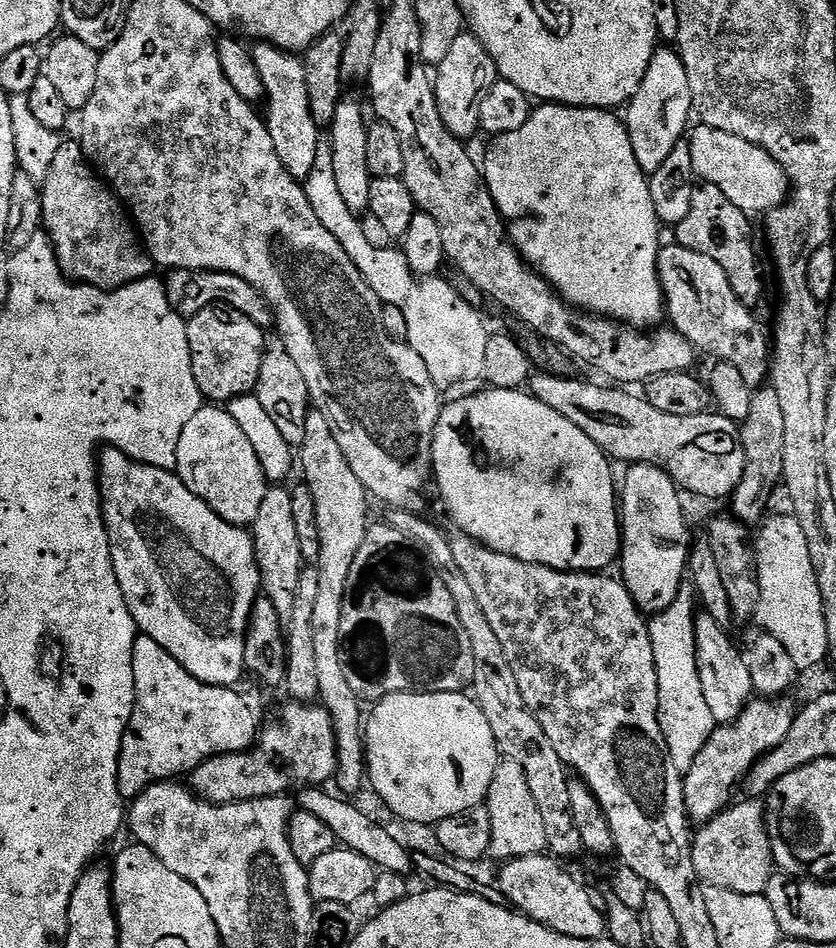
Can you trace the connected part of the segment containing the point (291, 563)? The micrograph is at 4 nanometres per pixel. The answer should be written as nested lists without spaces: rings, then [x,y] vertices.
[[[284,486],[269,487],[266,498],[262,498],[262,507],[258,518],[250,526],[256,561],[260,567],[260,587],[262,594],[274,602],[274,610],[285,622],[291,621],[294,614],[294,602],[298,598],[298,578],[306,567],[299,549],[297,529],[294,527],[291,491]]]

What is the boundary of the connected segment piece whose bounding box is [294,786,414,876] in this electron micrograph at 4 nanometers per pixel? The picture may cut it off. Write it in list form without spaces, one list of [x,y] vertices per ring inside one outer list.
[[[318,786],[303,787],[297,791],[299,794],[294,798],[295,805],[301,811],[310,813],[314,815],[314,818],[319,818],[326,823],[326,826],[334,831],[337,843],[341,847],[354,850],[355,853],[366,857],[379,869],[403,876],[409,875],[408,872],[413,871],[411,853],[391,838],[385,825],[382,825],[377,819],[369,817],[365,810],[360,809],[359,805],[346,801],[349,799],[338,797],[344,799],[340,800],[330,794],[325,794],[324,791],[326,790]]]

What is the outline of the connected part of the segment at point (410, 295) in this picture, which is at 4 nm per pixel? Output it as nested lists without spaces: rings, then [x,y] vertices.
[[[321,143],[318,156],[314,158],[314,170],[310,170],[307,180],[303,181],[306,198],[310,198],[310,206],[314,206],[314,214],[318,214],[318,222],[342,242],[342,250],[350,254],[350,262],[358,266],[358,274],[370,282],[370,290],[378,294],[381,304],[398,306],[402,314],[406,314],[406,330],[410,345],[426,362],[426,370],[430,370],[430,378],[437,389],[452,388],[455,384],[464,384],[467,380],[480,380],[486,366],[486,342],[490,335],[484,329],[484,320],[476,313],[473,305],[467,304],[455,287],[451,288],[441,278],[418,277],[407,264],[404,253],[392,248],[379,248],[364,233],[359,224],[357,213],[346,206],[342,193],[334,178],[334,154],[331,143]]]

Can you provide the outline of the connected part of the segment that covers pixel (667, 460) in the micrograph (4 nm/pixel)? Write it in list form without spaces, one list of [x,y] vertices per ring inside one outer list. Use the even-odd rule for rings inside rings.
[[[547,370],[537,371],[529,379],[526,388],[538,402],[550,406],[557,414],[562,414],[578,430],[590,434],[594,442],[613,461],[625,460],[625,465],[653,464],[658,466],[666,474],[670,474],[676,487],[688,492],[692,496],[701,496],[704,500],[720,500],[731,497],[736,487],[742,482],[742,476],[746,470],[746,450],[744,443],[740,440],[740,424],[737,421],[721,416],[719,411],[709,410],[693,417],[679,417],[673,414],[666,414],[652,406],[643,395],[635,396],[635,391],[625,390],[620,386],[608,386],[612,388],[599,388],[588,380],[572,380],[571,375],[558,376]]]

